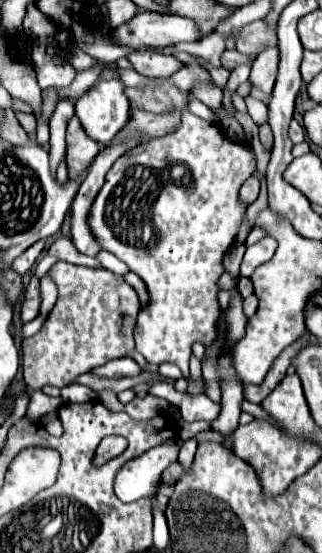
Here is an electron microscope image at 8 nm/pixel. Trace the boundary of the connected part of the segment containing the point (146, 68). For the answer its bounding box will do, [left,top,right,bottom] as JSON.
[129,51,183,77]

